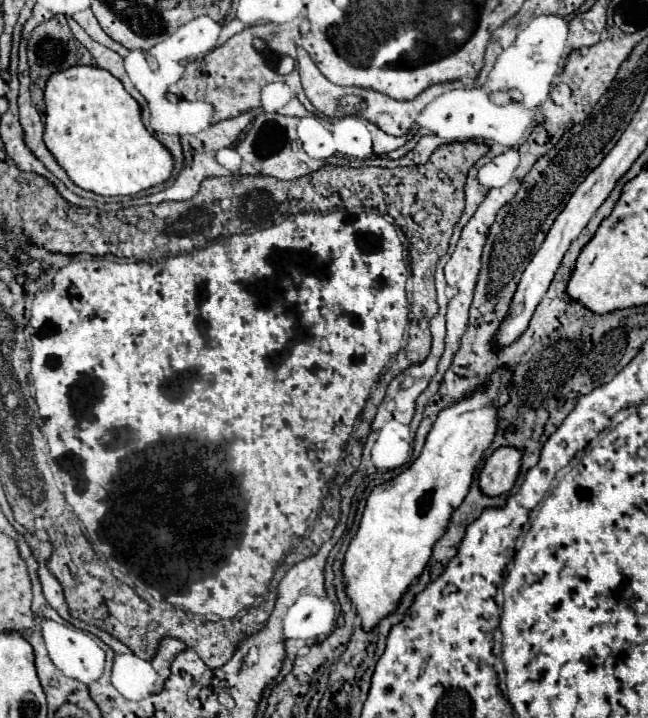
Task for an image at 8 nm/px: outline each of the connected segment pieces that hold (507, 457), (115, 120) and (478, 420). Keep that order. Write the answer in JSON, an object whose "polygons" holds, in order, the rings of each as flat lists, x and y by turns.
{"polygons":[[[498,448,490,458,486,458,484,468,480,470,480,490,488,496,500,496,508,492,520,470,520,452,516,448]],[[70,66,68,70,58,70,56,74,50,74,44,88,44,104,46,112,42,114,42,140,76,186,100,196,138,194,146,188,162,184,172,174,172,154,156,138,150,136,150,132,142,124,138,102,108,70,96,66]],[[508,370,494,372,492,382,484,390,474,392,472,396,460,400,450,408,444,408,438,414,438,420,434,422,426,438,424,450,416,458,416,462,410,468,406,468,402,474,398,474,394,480,376,486,368,496,368,504,362,514,360,528,352,538,342,562,344,592,354,604,354,610,362,620,360,626,364,632,372,632,382,618,396,612,404,592,424,572,424,566,432,556,434,544,444,536,452,510,456,510,456,506,460,506,464,496,468,494,474,470,496,434,496,408,508,402,508,390,506,390,508,380,510,380]]]}

